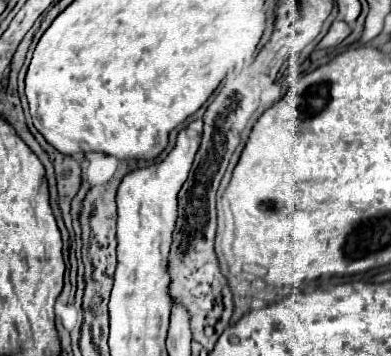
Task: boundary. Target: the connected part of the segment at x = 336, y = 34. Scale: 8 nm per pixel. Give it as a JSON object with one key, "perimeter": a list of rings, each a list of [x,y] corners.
{"perimeter":[[[334,20],[332,26],[330,26],[330,30],[326,32],[326,36],[318,42],[318,48],[320,48],[320,50],[324,50],[324,48],[334,48],[334,46],[338,46],[348,34],[350,34],[350,26],[344,24],[342,20]]]}

